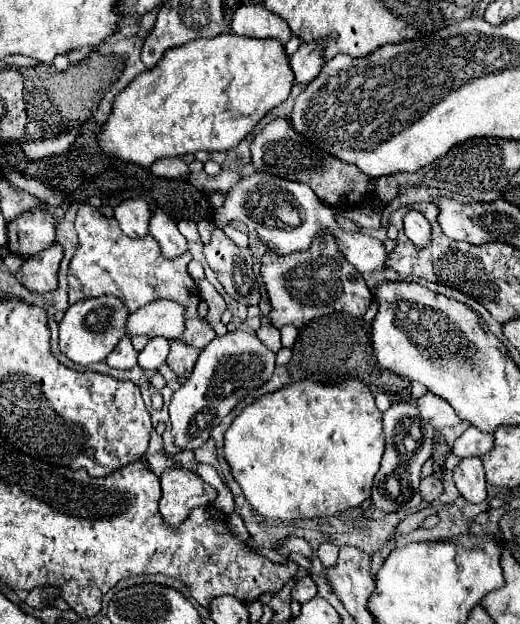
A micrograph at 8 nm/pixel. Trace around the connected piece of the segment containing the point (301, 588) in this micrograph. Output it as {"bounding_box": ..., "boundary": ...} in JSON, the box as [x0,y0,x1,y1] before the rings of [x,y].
{"bounding_box":[291,576,317,604],"boundary":[[[305,576],[305,578],[297,580],[295,586],[293,586],[293,590],[291,590],[291,598],[297,600],[297,602],[301,602],[301,604],[307,602],[307,600],[311,600],[311,598],[315,598],[315,596],[317,596],[317,586],[315,586],[315,582],[313,582],[311,576]]]}

